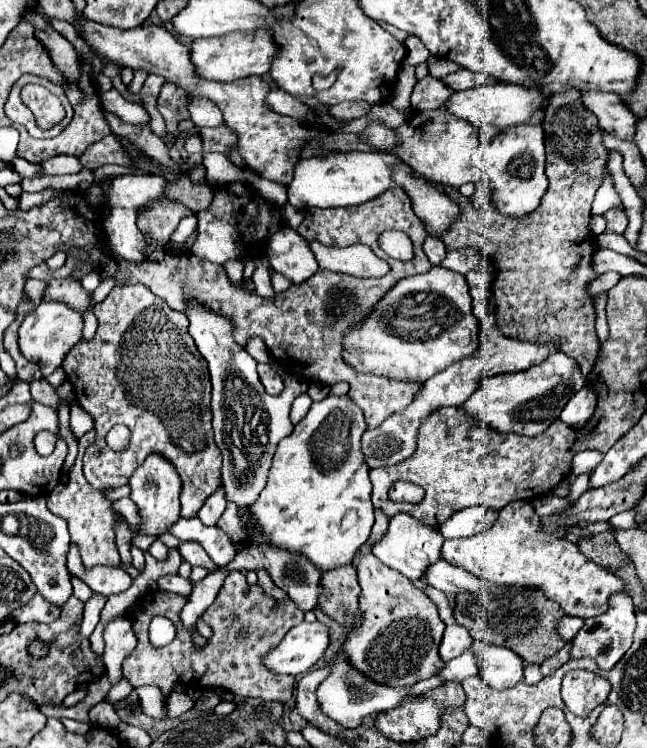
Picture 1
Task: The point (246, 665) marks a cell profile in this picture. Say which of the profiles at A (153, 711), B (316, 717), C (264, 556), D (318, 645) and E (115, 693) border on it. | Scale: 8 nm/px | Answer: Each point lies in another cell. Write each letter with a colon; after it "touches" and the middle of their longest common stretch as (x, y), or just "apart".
A: touches (153, 685)
B: touches (295, 686)
C: touches (296, 605)
D: touches (275, 647)
E: touches (129, 682)

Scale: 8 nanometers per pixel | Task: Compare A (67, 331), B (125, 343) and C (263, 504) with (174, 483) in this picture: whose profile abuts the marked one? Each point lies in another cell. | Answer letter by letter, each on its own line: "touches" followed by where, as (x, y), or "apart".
A: apart
B: touches (173, 465)
C: apart

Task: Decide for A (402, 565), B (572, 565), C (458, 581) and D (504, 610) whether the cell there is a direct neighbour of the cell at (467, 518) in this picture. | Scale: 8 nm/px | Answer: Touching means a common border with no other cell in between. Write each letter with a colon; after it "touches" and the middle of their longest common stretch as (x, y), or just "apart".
A: touches (441, 533)
B: touches (476, 533)
C: apart
D: apart

